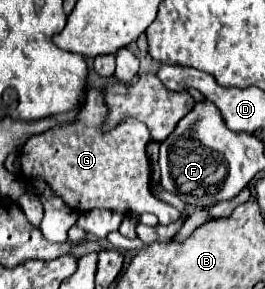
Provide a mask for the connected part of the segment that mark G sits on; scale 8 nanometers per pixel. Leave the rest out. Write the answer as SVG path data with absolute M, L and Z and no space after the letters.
M91 87L87 91L87 99L83 109L79 109L79 113L75 115L73 121L63 123L63 125L55 125L45 133L33 135L25 141L25 145L21 147L21 177L23 179L41 179L49 185L49 189L59 195L63 199L63 203L67 203L71 209L83 213L83 211L91 211L91 209L109 209L115 213L153 213L159 219L159 225L171 225L183 219L183 213L179 213L175 207L159 201L153 197L151 193L151 165L149 165L149 157L145 153L145 145L149 143L149 129L133 119L127 117L121 123L117 123L113 129L103 129L107 115L109 115L109 107L103 99L103 89L95 89Z

